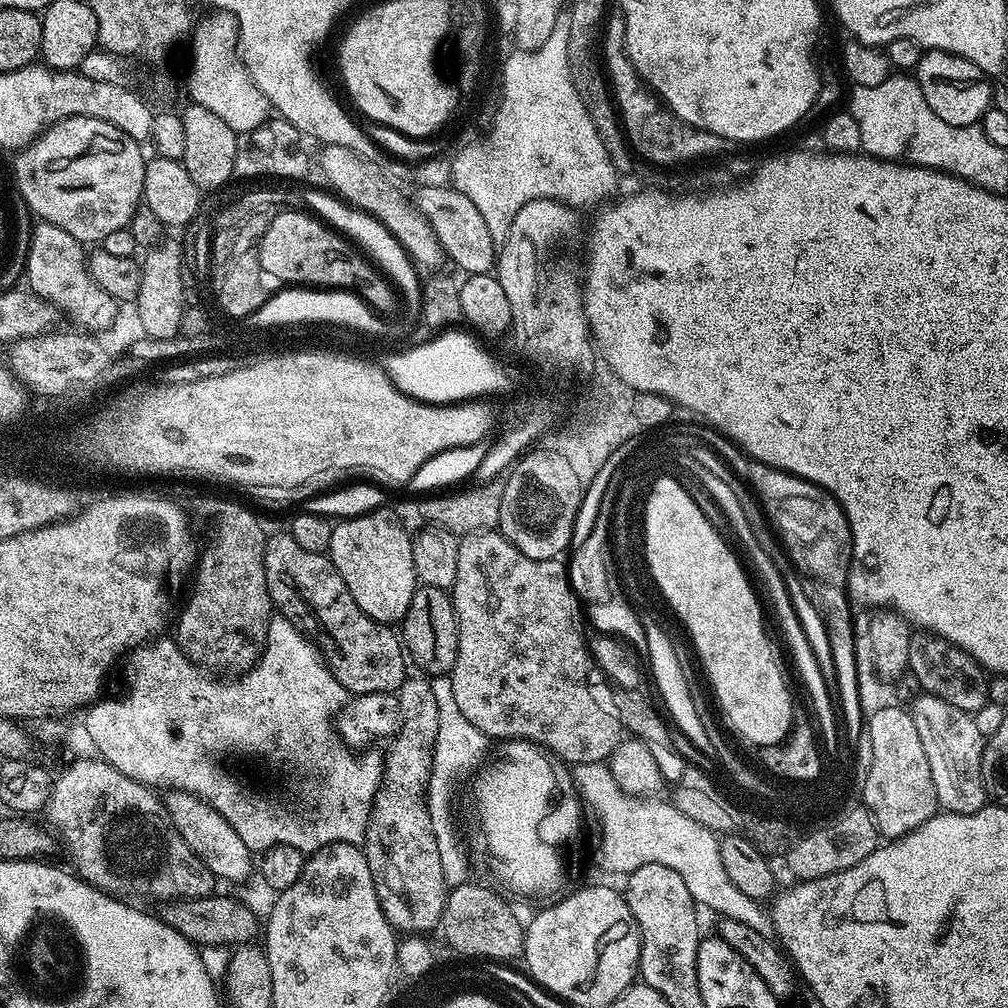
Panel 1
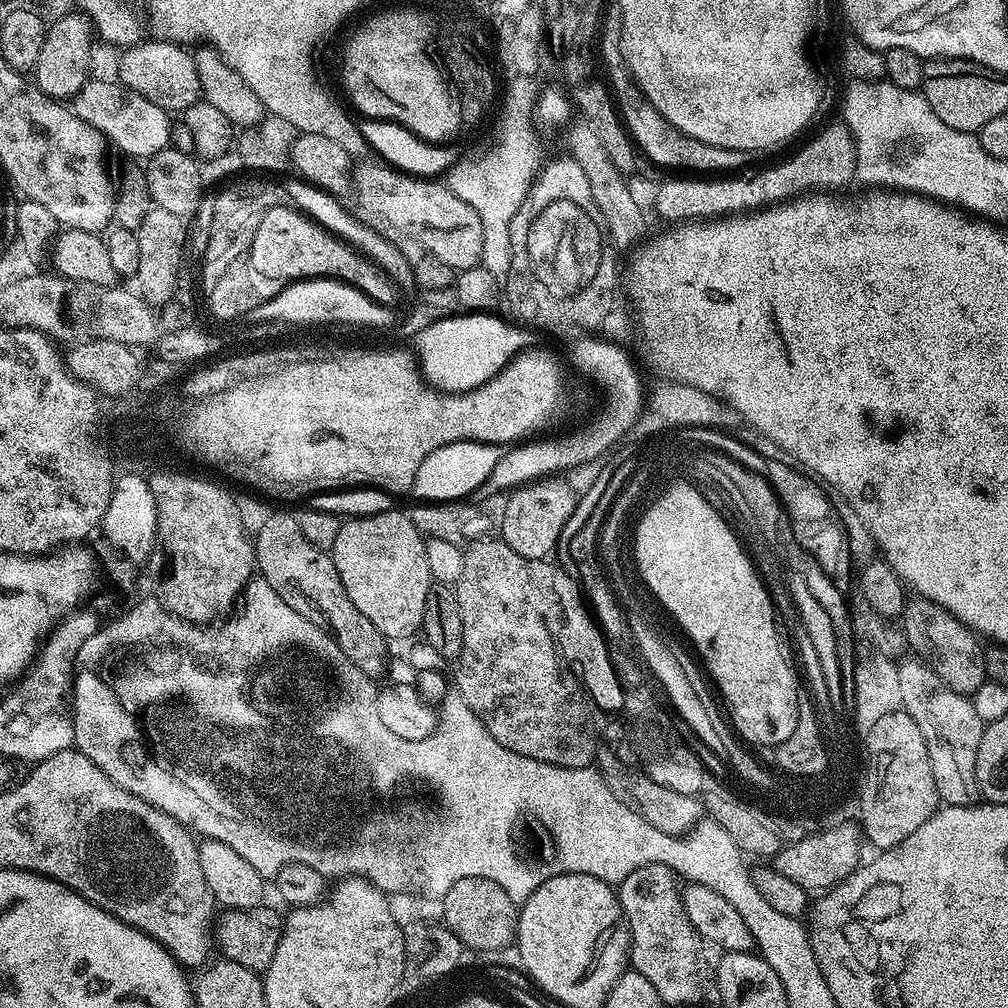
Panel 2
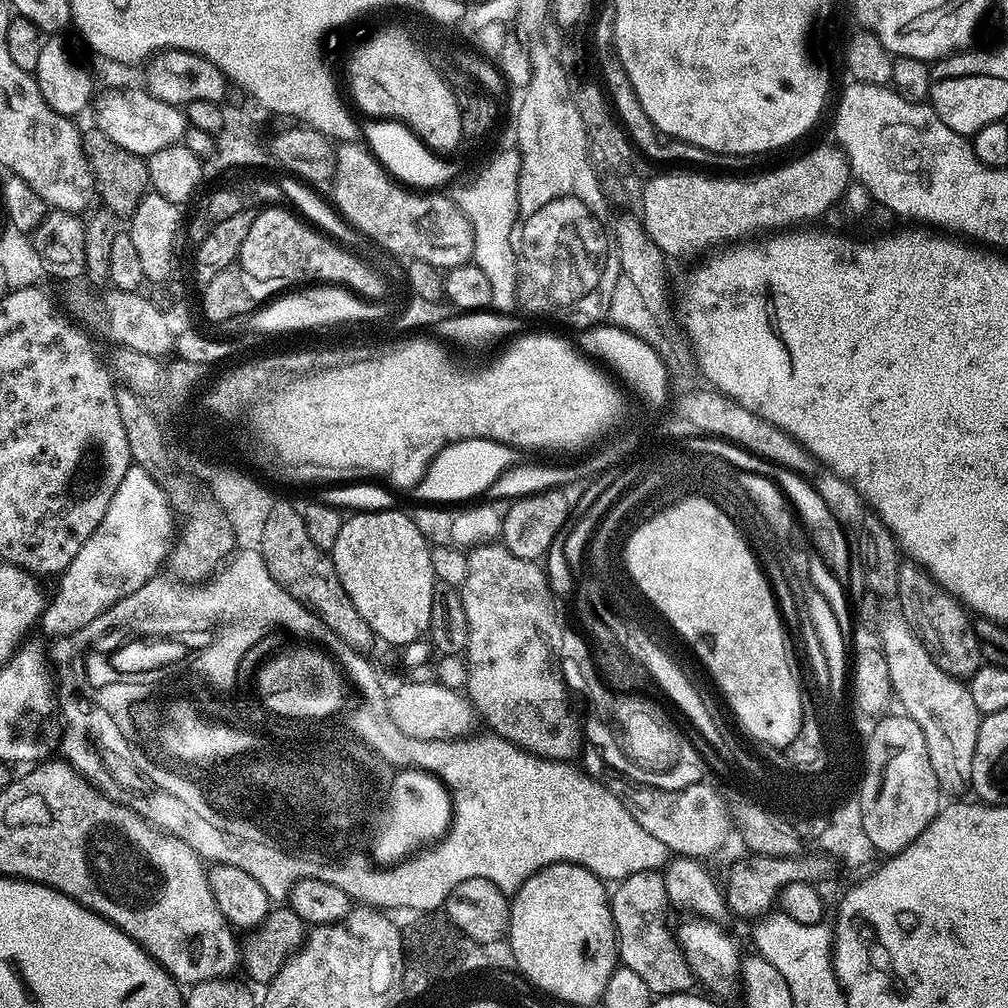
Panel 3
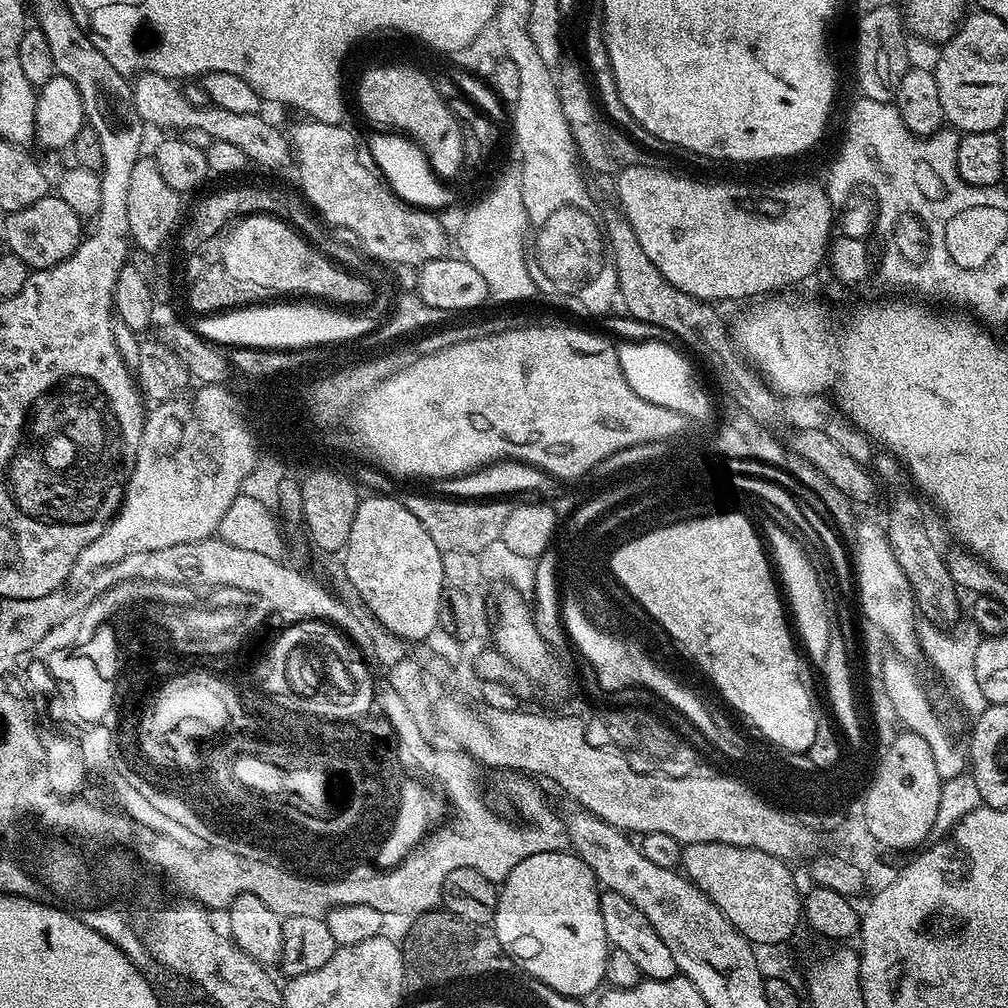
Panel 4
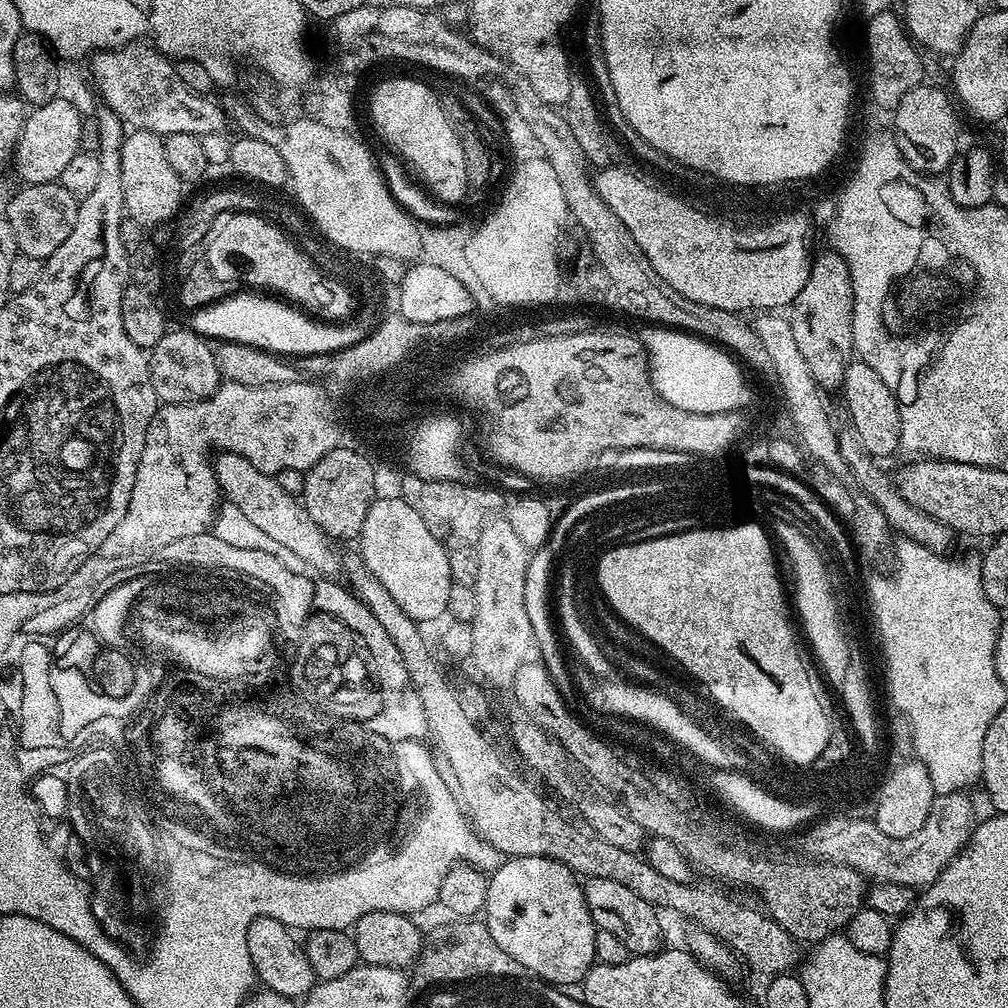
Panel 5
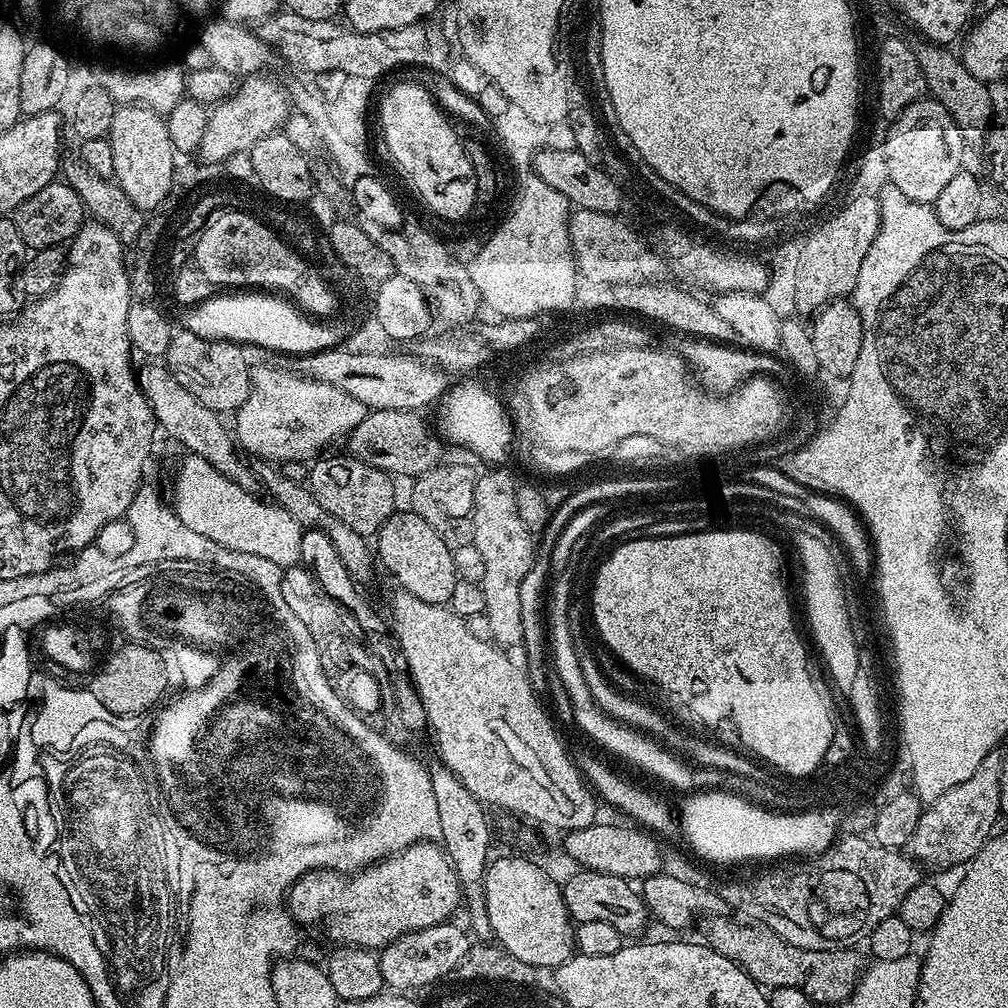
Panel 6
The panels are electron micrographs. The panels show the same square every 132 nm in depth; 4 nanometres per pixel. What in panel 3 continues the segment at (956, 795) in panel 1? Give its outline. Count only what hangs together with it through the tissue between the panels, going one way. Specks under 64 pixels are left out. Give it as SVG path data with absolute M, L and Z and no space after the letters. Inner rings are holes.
M889 616L884 619L884 641L887 641L888 663L896 682L899 707L905 716L918 722L922 734L926 734L926 748L930 750L930 764L945 793L960 792L972 782L974 746L978 742L978 730L982 713L974 706L970 690L963 679L952 676L928 653L915 628L909 623Z

